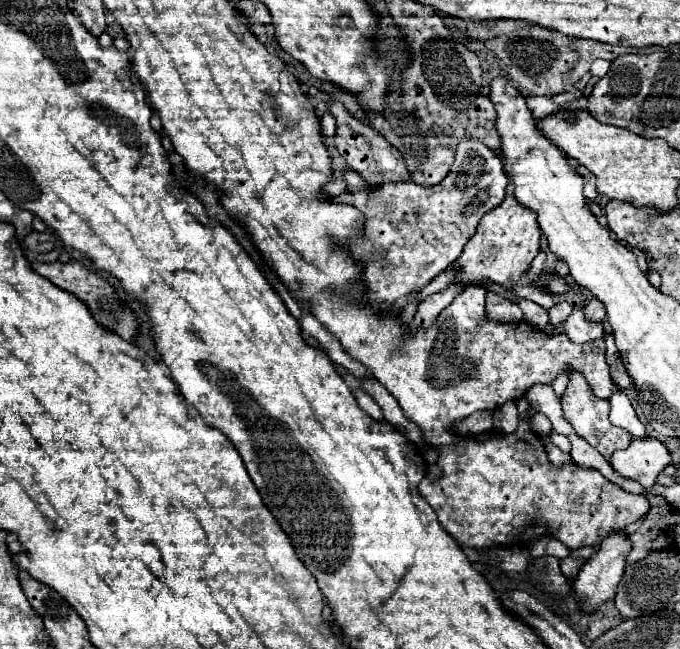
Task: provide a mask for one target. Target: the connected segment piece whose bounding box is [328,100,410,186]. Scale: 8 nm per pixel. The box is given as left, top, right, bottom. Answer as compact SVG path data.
M334 100L328 106L330 106L332 116L338 122L336 148L344 156L348 166L368 182L368 186L378 186L378 184L384 184L384 182L398 182L398 180L408 180L410 178L402 154L394 146L390 146L384 136L380 136L372 126L356 120L352 114L348 114L346 108L342 106L342 102Z

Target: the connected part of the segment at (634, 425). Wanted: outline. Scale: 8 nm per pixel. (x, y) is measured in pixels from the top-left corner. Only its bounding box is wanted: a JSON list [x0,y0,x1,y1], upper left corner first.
[610,392,646,438]

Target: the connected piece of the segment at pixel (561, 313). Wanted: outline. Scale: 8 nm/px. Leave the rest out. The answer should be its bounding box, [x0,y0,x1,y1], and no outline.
[548,302,572,324]

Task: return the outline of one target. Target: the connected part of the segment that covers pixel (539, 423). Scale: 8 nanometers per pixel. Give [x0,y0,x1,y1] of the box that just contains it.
[528,414,552,434]

